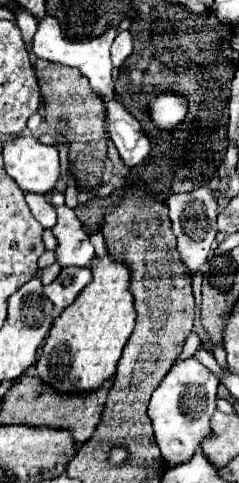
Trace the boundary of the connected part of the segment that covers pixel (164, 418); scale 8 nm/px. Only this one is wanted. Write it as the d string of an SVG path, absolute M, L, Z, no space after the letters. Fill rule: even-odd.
M191 357L185 361L177 361L165 375L161 385L155 389L147 407L147 415L153 423L155 441L161 451L161 457L169 465L191 461L199 445L209 437L209 419L215 411L217 385L219 377Z

